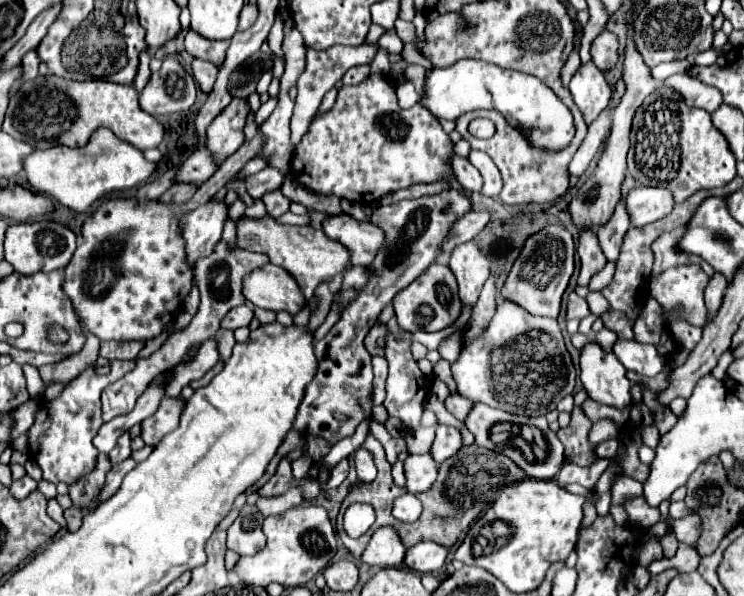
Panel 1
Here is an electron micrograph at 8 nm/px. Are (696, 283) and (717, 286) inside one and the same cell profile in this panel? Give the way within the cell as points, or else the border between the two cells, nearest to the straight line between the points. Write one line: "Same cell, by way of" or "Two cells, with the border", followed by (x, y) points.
Two cells, with the border (705, 324), (707, 319), (707, 309), (704, 301), (704, 291), (708, 286), (709, 278)

